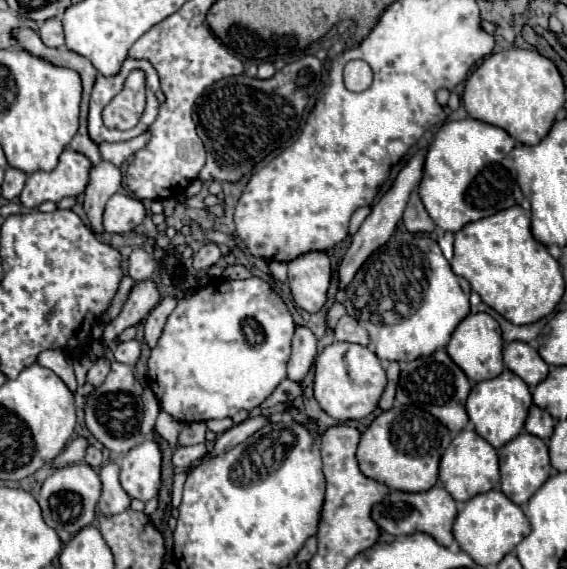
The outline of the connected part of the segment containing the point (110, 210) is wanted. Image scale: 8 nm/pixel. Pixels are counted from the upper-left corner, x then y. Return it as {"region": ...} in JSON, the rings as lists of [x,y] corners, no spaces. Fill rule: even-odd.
{"region":[[[113,194],[109,202],[105,204],[103,212],[103,230],[105,232],[131,232],[137,224],[141,224],[145,218],[143,204],[127,194]]]}

